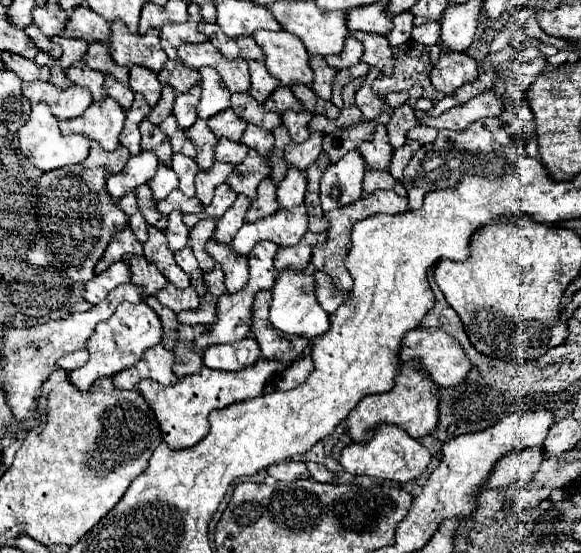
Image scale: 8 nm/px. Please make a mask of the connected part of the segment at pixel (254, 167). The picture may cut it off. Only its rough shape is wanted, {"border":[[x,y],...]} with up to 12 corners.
{"border":[[258,150],[226,178],[230,188],[256,198],[256,188],[270,174],[270,158]]}

